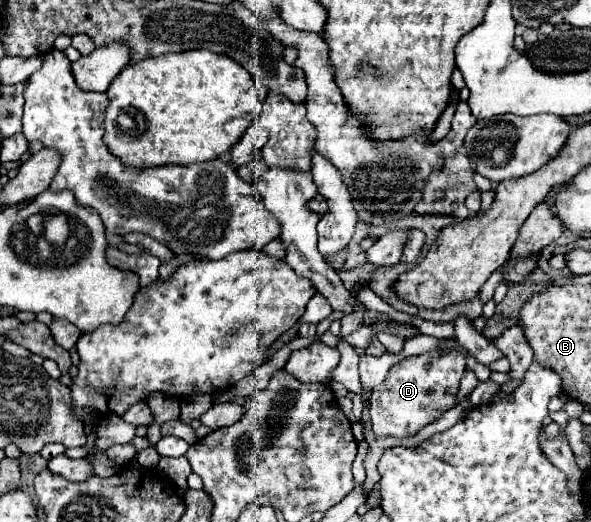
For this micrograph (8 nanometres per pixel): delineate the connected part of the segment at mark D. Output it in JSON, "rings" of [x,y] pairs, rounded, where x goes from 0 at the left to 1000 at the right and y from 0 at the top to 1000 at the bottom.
{"rings":[[[739,670],[712,682],[695,682],[668,697],[651,732],[631,747],[628,801],[638,835],[689,835],[706,831],[726,808],[736,808],[770,774],[780,720],[787,713],[787,682],[773,674],[743,678]]]}

